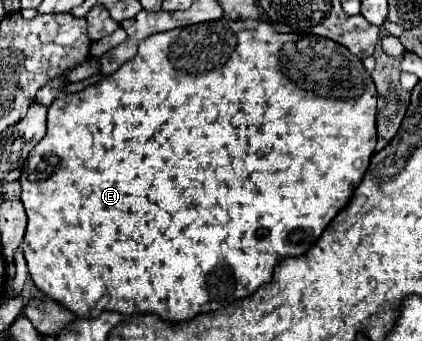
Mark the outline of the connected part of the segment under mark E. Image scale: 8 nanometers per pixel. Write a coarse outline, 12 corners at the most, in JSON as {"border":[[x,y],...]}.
{"border":[[151,35],[21,171],[33,283],[189,321],[363,181],[361,59]]}

